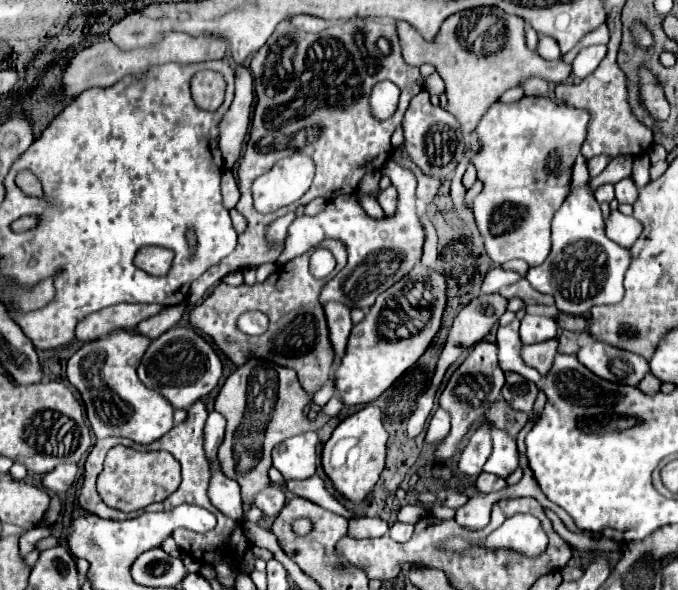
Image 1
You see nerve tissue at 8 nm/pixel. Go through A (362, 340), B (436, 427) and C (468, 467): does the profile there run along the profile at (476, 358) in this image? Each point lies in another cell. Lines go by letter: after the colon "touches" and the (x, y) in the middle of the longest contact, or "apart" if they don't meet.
A: apart
B: touches (450, 421)
C: touches (470, 431)

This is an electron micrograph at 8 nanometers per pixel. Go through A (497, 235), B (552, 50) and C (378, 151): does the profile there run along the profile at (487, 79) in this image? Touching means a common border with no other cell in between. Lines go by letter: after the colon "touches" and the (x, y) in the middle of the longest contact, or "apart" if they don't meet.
A: touches (484, 114)
B: touches (547, 59)
C: touches (400, 48)

